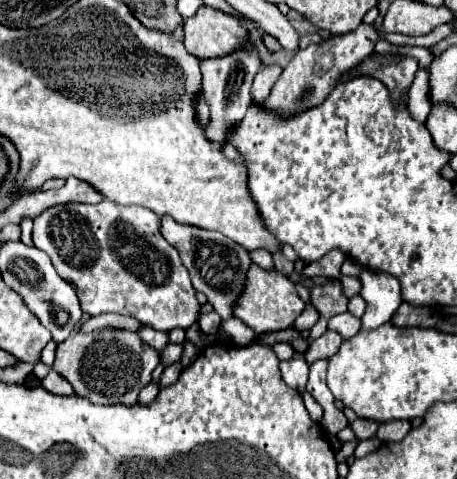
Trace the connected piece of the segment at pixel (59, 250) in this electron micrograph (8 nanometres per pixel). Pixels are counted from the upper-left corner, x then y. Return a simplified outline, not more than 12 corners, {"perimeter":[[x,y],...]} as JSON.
{"perimeter":[[64,203],[34,245],[88,315],[170,331],[200,303],[144,207]]}

